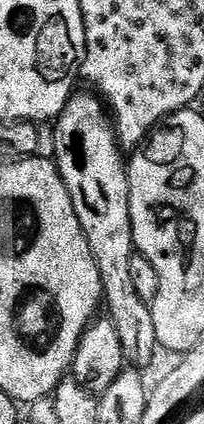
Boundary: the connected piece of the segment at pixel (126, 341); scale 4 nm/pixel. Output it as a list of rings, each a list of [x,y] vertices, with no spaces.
[[[78,91],[72,96],[61,115],[57,117],[51,156],[67,186],[67,194],[71,194],[71,206],[75,206],[75,218],[79,218],[79,226],[83,226],[87,246],[91,246],[91,254],[95,258],[95,266],[99,266],[103,304],[106,309],[109,307],[108,319],[112,320],[119,334],[119,342],[126,357],[133,359],[134,356],[137,360],[149,360],[159,352],[159,345],[152,307],[145,304],[143,298],[139,298],[139,294],[135,294],[135,286],[131,283],[131,258],[135,255],[135,245],[131,226],[127,160],[121,145],[117,142],[117,133],[107,115],[104,103],[96,95],[86,92]]]

